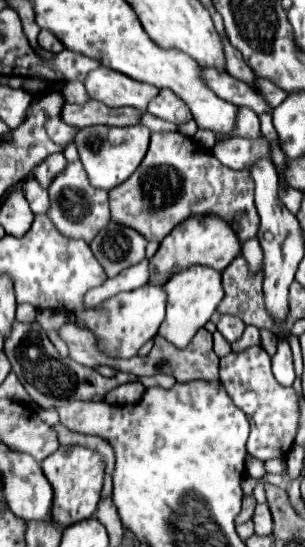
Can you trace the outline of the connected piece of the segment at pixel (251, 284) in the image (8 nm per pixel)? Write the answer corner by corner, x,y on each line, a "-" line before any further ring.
238,255
228,269
222,273
224,283
224,299
216,309
216,315
230,313
240,317
246,325
254,325
258,329
266,327
272,333
280,333
272,323
272,317
264,311
262,303
262,271
252,275
248,273
248,265
242,255

